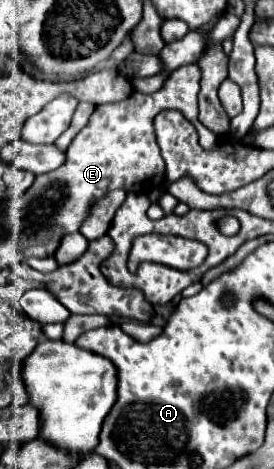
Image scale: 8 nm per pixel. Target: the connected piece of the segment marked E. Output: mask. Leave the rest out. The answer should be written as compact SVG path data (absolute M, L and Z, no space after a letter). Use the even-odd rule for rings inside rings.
M186 64L172 70L164 86L154 94L134 92L122 102L96 106L88 124L76 134L66 150L66 162L54 172L38 174L30 190L26 190L22 198L18 198L24 236L24 240L20 240L24 256L18 260L26 260L30 256L52 256L58 248L60 238L64 234L78 232L82 222L88 218L94 202L104 198L108 192L122 188L132 194L148 194L152 188L164 186L166 164L160 156L152 128L152 120L160 110L178 108L198 130L204 150L218 146L220 138L198 120L196 96L200 90L200 76L202 72L196 64Z

